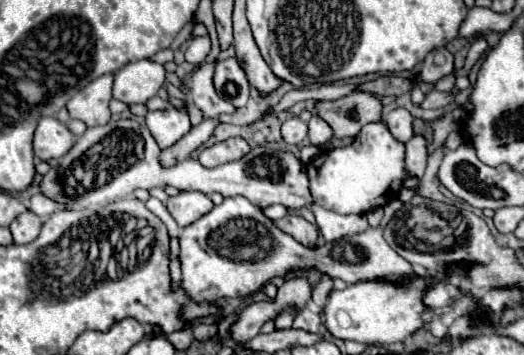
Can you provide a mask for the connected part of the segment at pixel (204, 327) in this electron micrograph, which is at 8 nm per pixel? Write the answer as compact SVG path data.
M197 323L195 329L193 329L193 337L195 339L211 339L211 337L217 337L217 325L207 325L207 323Z

